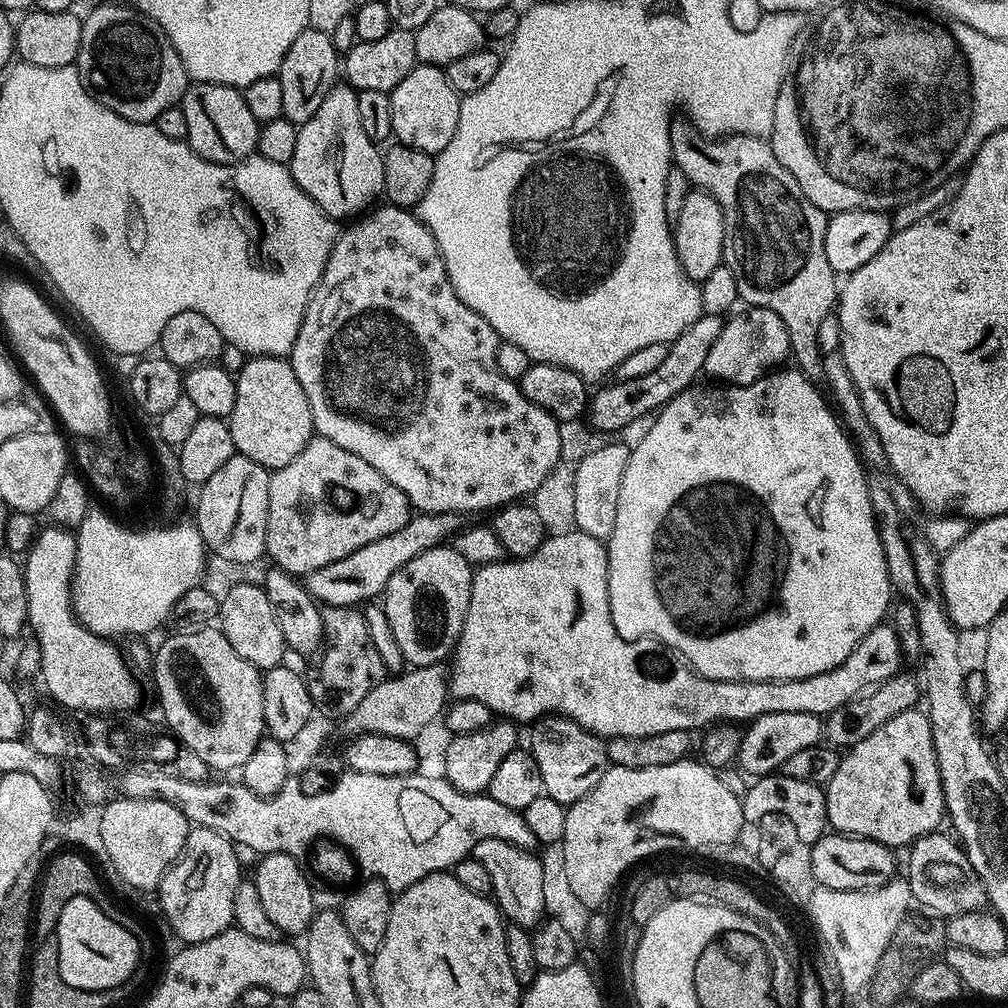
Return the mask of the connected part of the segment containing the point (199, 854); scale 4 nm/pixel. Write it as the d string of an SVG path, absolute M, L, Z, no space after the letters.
M193 827L188 833L180 857L168 868L158 889L160 908L164 911L164 920L172 927L174 935L184 944L206 942L206 938L214 938L214 934L222 934L222 930L233 927L234 890L238 890L242 879L240 860L236 857L237 845L222 834L209 828Z

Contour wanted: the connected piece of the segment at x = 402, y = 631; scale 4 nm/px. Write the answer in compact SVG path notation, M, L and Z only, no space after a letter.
M441 546L426 550L418 554L418 558L406 562L406 566L402 566L402 570L398 570L384 587L382 607L386 610L386 618L390 618L390 630L394 630L394 638L398 638L404 659L412 668L439 664L451 657L470 606L473 571L473 565L468 564L462 554L450 546Z

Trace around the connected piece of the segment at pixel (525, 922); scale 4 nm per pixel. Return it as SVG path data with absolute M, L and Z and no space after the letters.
M482 838L472 848L471 859L482 862L492 879L492 896L501 913L520 928L533 929L545 919L544 868L535 851L519 848L502 838Z

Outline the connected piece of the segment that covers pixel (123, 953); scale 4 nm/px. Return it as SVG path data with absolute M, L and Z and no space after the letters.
M88 896L70 898L70 902L62 906L56 945L62 978L66 978L70 986L78 986L82 990L104 992L107 988L127 985L142 959L136 936L130 934L126 926L114 922L114 918L110 918L110 914L101 910Z

